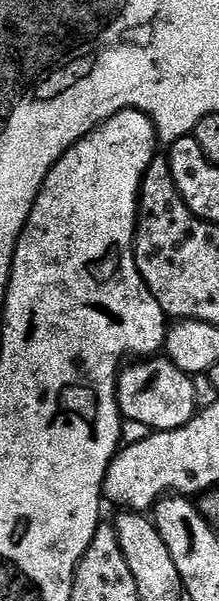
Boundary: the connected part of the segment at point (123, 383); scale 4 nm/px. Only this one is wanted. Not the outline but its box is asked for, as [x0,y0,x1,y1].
[116,357,198,431]

